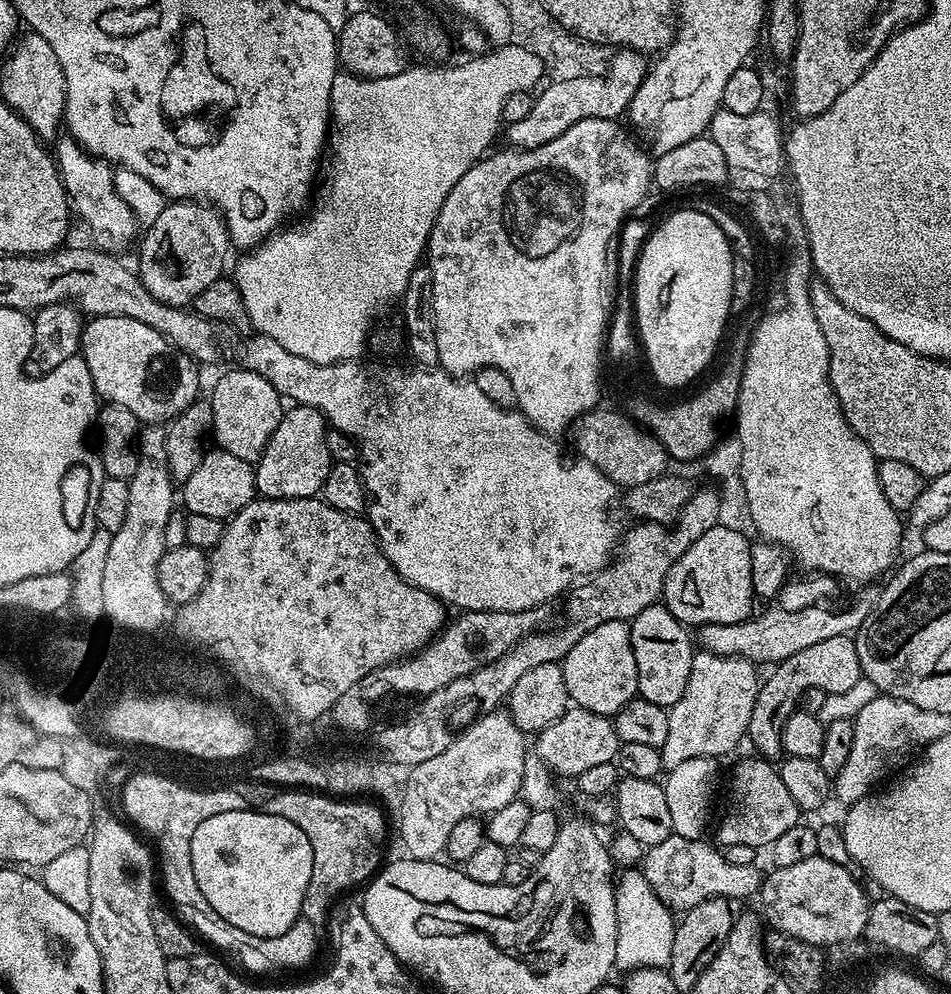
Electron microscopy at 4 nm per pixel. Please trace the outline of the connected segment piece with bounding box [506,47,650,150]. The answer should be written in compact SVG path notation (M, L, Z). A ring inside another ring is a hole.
M621 47L611 53L610 63L607 65L606 75L603 78L584 76L571 78L569 81L552 80L549 88L541 96L537 95L533 99L530 114L526 114L526 118L518 122L507 125L507 143L517 150L537 148L558 138L558 134L570 130L574 122L582 122L586 118L616 120L620 116L623 117L628 111L638 86L642 86L649 71L650 60L645 53L637 52L635 48Z

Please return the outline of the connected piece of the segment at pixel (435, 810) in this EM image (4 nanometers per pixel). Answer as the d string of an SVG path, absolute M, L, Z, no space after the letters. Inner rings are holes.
M506 710L485 712L479 718L473 719L461 732L464 733L461 736L459 733L451 746L442 750L438 758L426 758L426 762L418 762L411 783L406 785L405 798L398 808L400 840L408 851L405 853L413 860L437 859L441 855L439 852L443 853L447 849L450 834L454 826L458 826L458 822L494 813L521 795L523 768L526 763L526 736L512 721L511 714Z

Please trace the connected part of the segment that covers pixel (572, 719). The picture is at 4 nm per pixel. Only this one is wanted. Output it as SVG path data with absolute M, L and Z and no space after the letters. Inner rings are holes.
M575 706L569 707L568 711L562 714L562 718L550 722L550 726L542 729L535 740L535 755L539 757L545 769L549 773L557 772L558 775L568 778L575 778L593 766L613 763L621 746L616 725L609 717L599 716L590 710Z

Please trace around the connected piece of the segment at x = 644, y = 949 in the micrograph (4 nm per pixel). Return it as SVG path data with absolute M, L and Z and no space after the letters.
M639 867L623 869L615 879L615 962L617 971L664 968L673 946L676 925L671 909L657 898Z

